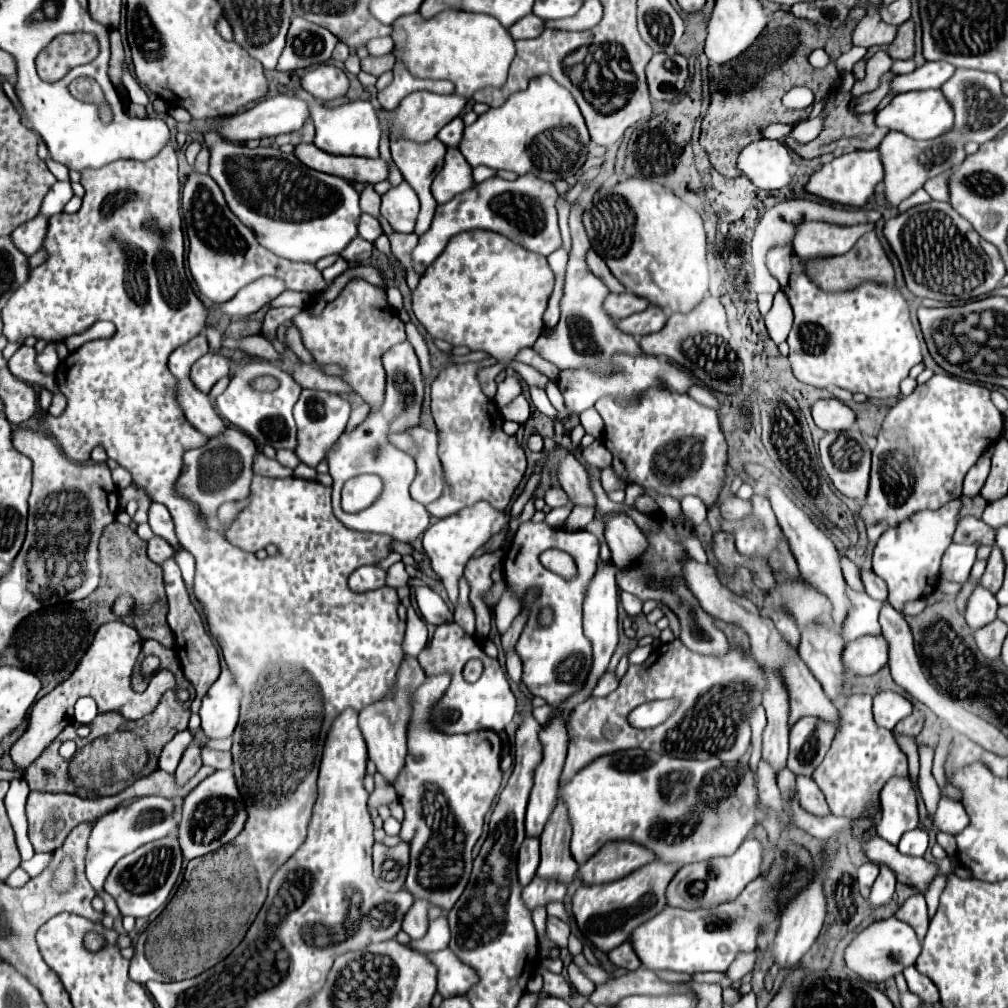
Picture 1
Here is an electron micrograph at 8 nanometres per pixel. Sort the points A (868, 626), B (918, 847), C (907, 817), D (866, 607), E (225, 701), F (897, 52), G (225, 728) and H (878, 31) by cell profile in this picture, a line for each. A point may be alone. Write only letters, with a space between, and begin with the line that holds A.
A D
B
C
E G
F
H

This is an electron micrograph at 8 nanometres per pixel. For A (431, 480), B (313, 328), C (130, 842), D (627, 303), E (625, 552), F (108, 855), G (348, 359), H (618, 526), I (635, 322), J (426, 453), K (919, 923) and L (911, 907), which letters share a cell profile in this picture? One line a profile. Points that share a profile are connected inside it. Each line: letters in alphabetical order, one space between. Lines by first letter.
A J
B G
C F
D
E H
I
K L

